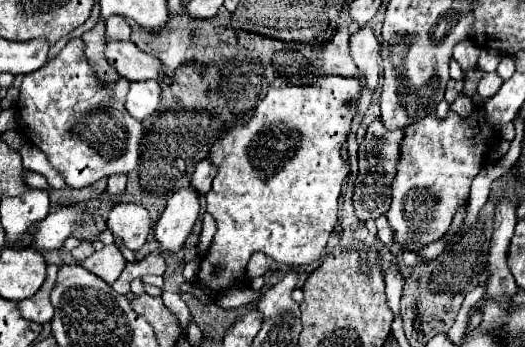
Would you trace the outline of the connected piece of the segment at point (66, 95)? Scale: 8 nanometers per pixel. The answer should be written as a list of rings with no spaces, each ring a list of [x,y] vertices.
[[[73,37],[53,61],[49,61],[39,71],[25,75],[21,85],[21,95],[17,101],[17,119],[19,119],[17,131],[21,131],[29,143],[33,143],[45,153],[51,167],[57,169],[63,175],[65,183],[73,189],[87,187],[115,173],[129,175],[137,167],[143,127],[125,109],[127,91],[129,91],[129,81],[125,81],[123,77],[119,77],[117,83],[113,85],[97,81],[93,67],[89,65],[89,61],[85,61],[81,37]]]

